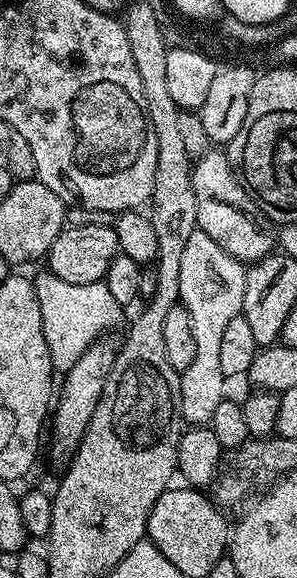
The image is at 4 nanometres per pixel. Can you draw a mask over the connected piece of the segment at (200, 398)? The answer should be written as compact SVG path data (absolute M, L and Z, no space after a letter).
M197 230L190 233L186 249L182 252L182 266L178 276L180 303L190 313L190 325L194 329L194 361L180 372L180 418L188 425L208 425L214 417L214 409L225 399L222 373L222 333L234 317L242 314L242 297L246 293L245 264L239 263L214 237Z

